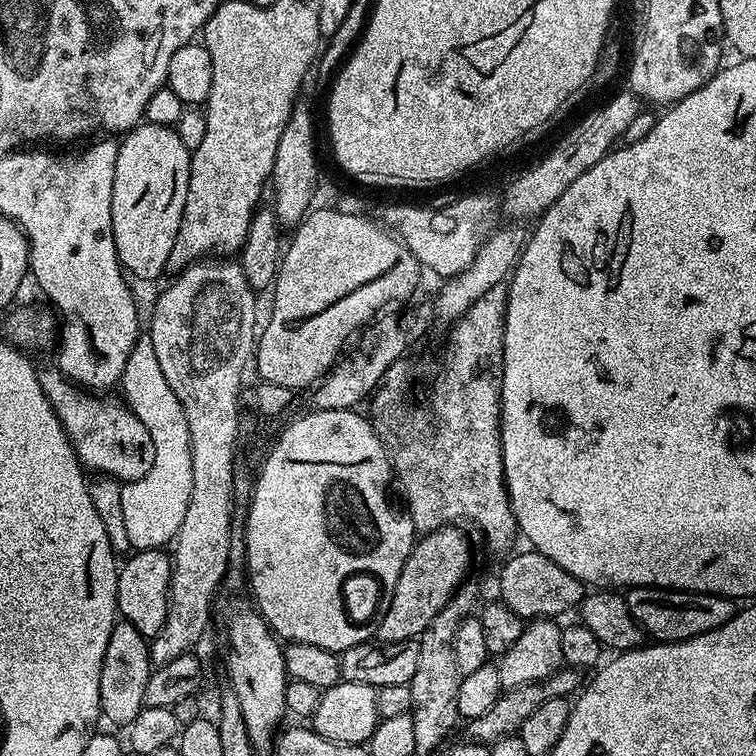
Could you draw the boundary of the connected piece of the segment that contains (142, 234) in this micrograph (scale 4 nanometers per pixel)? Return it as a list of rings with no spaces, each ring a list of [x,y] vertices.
[[[141,122],[119,141],[112,187],[112,229],[116,243],[116,256],[120,259],[121,269],[129,277],[156,280],[166,272],[170,250],[174,250],[174,238],[178,238],[182,210],[186,206],[191,161],[192,153],[182,144],[177,129],[167,124]]]

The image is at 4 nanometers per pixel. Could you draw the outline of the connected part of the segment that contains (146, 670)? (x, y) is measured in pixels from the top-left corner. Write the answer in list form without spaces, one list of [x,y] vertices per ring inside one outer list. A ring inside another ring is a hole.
[[[120,620],[113,625],[103,655],[102,674],[99,675],[99,706],[101,717],[121,728],[132,724],[144,705],[146,682],[152,669],[151,649],[147,639],[132,623]]]

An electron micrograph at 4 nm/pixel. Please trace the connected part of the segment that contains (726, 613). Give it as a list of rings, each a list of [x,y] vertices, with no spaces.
[[[630,588],[627,589],[626,599],[632,617],[639,622],[645,633],[656,642],[689,640],[698,634],[706,634],[710,630],[730,622],[730,618],[735,616],[738,611],[737,605],[732,605],[735,603],[729,597],[715,596],[705,592],[674,592],[671,588]]]

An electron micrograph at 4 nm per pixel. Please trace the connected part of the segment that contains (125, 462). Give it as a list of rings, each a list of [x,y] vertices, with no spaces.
[[[52,368],[40,372],[40,385],[58,414],[80,463],[89,473],[110,476],[119,482],[142,478],[146,470],[154,466],[154,441],[150,439],[150,430],[138,422],[123,399],[104,400],[108,398],[89,394],[73,384],[63,372]]]

